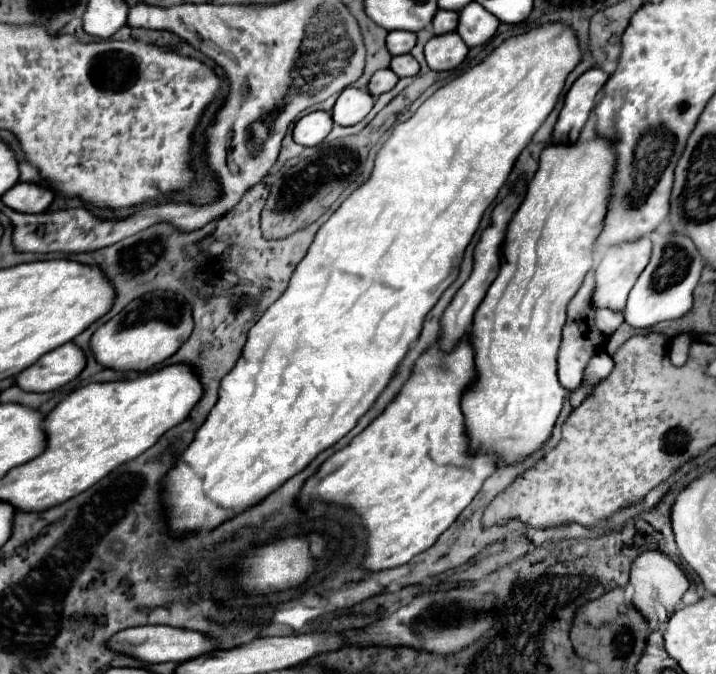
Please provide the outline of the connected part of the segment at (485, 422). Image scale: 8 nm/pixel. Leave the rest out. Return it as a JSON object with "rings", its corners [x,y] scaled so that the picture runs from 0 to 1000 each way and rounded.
{"rings":[[[837,203],[803,215],[770,212],[756,227],[753,251],[736,274],[733,295],[708,337],[697,372],[697,408],[663,461],[655,506],[663,521],[666,559],[655,577],[647,580],[644,610],[649,619],[649,642],[655,642],[655,666],[661,672],[694,672],[691,687],[697,696],[736,681],[770,651],[786,595],[797,586],[797,580],[786,577],[778,565],[778,515],[784,506],[784,485],[792,473],[792,453],[828,393],[831,352],[845,322],[856,245],[856,212]]]}

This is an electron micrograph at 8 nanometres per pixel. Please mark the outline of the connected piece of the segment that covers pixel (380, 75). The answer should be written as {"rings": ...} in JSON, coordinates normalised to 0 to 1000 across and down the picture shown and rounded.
{"rings":[[[532,102],[532,105],[527,105],[518,114],[518,120],[515,120],[515,138],[521,144],[529,144],[532,138],[546,135],[554,126],[554,120],[557,120],[557,114],[546,102]]]}

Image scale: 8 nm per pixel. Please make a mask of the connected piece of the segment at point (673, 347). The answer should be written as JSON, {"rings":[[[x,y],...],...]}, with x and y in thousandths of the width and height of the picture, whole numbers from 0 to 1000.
{"rings":[[[961,496],[947,497],[939,504],[934,513],[934,533],[940,542],[950,545],[958,539],[965,507],[966,501]]]}

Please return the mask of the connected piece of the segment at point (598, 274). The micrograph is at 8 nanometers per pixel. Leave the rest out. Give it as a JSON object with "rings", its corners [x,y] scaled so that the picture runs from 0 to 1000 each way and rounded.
{"rings":[[[898,352],[895,358],[887,358],[884,364],[859,364],[851,366],[848,375],[842,378],[839,390],[831,399],[831,435],[828,435],[828,453],[831,455],[848,455],[856,458],[862,464],[873,461],[873,447],[876,447],[876,435],[881,432],[884,420],[890,417],[890,411],[895,408],[895,402],[904,396],[911,377],[911,361],[904,352]]]}

